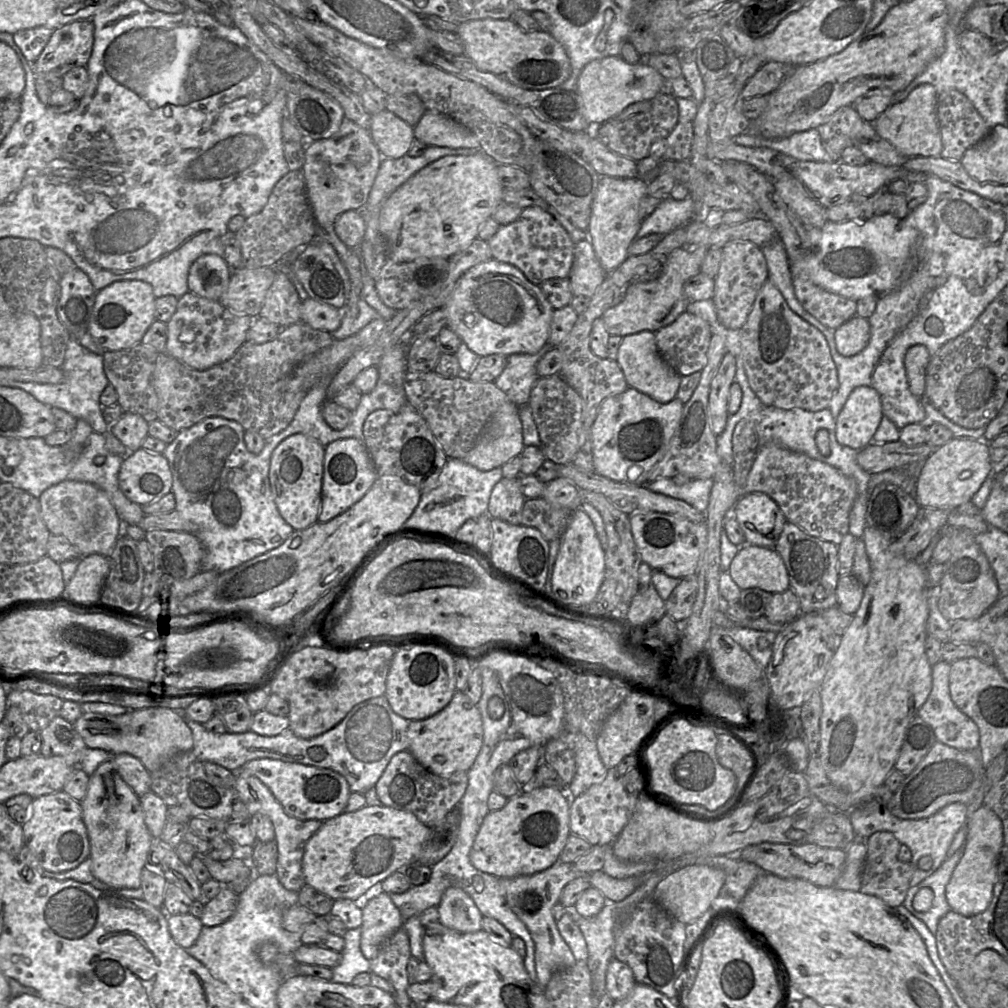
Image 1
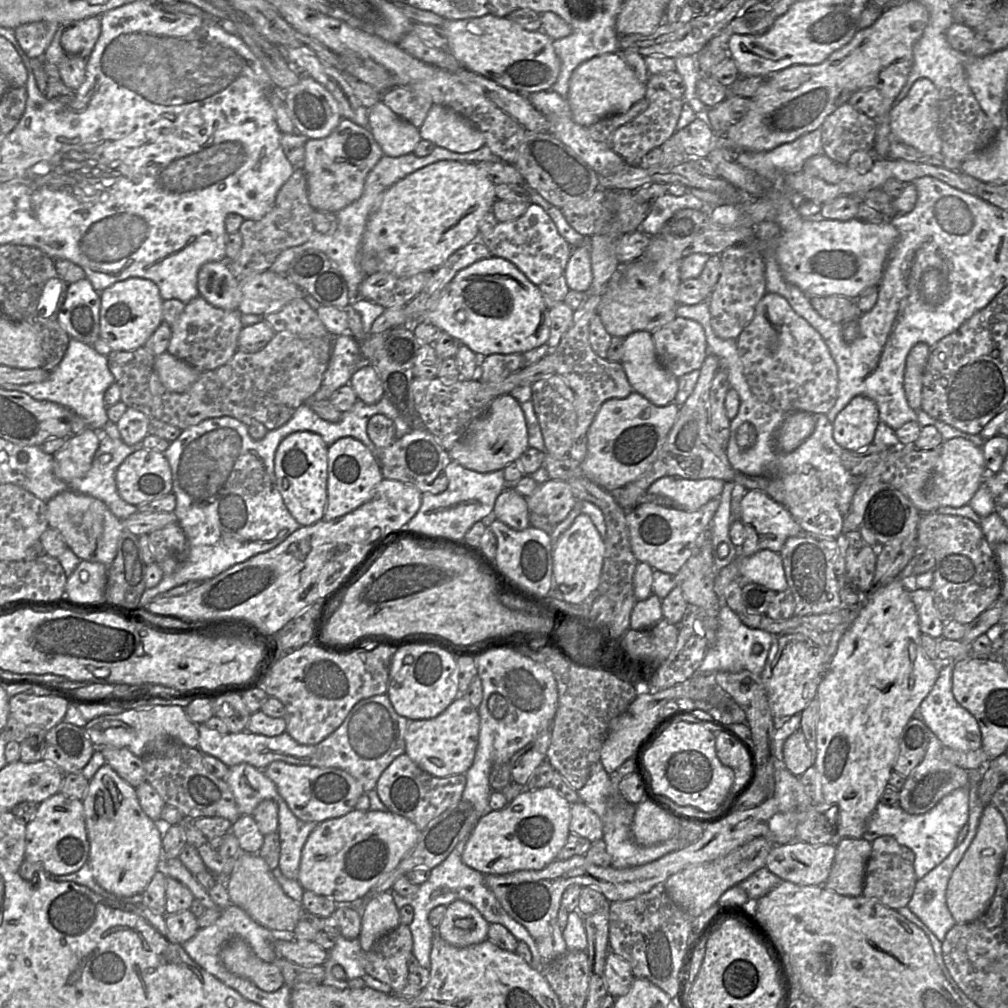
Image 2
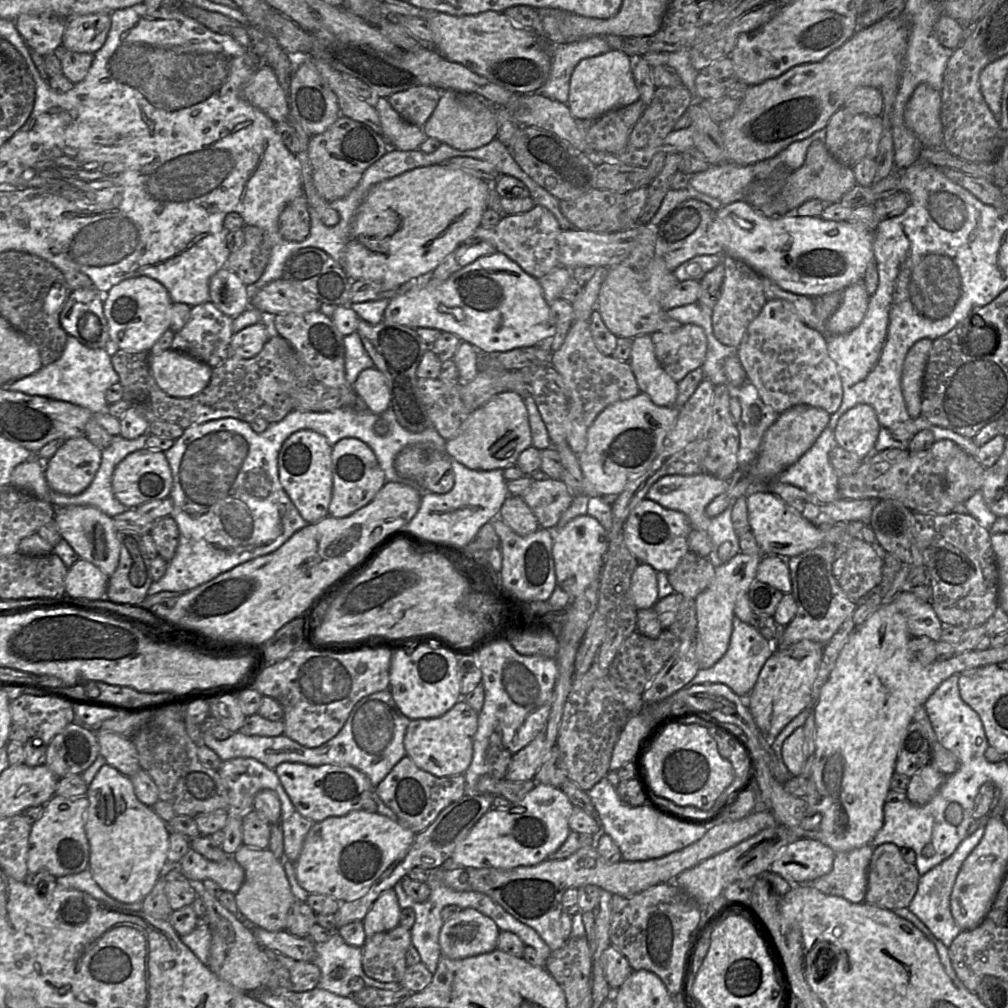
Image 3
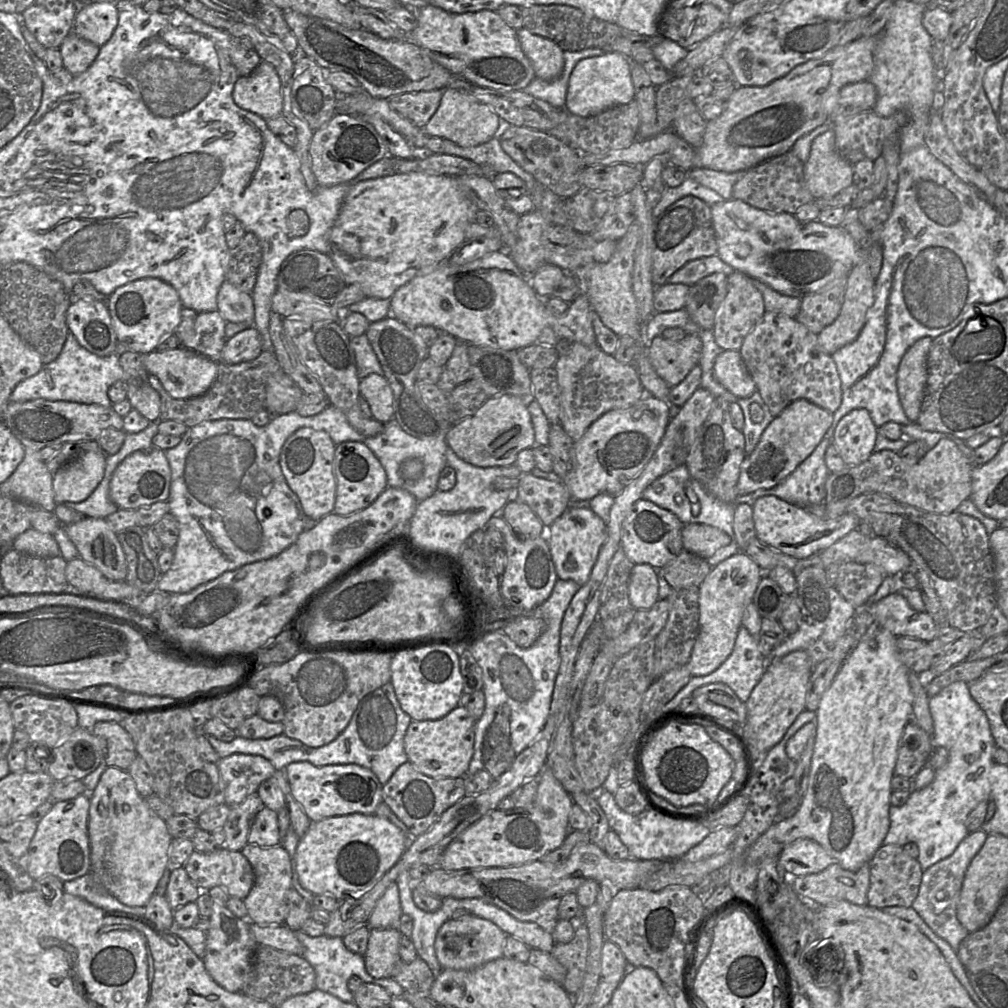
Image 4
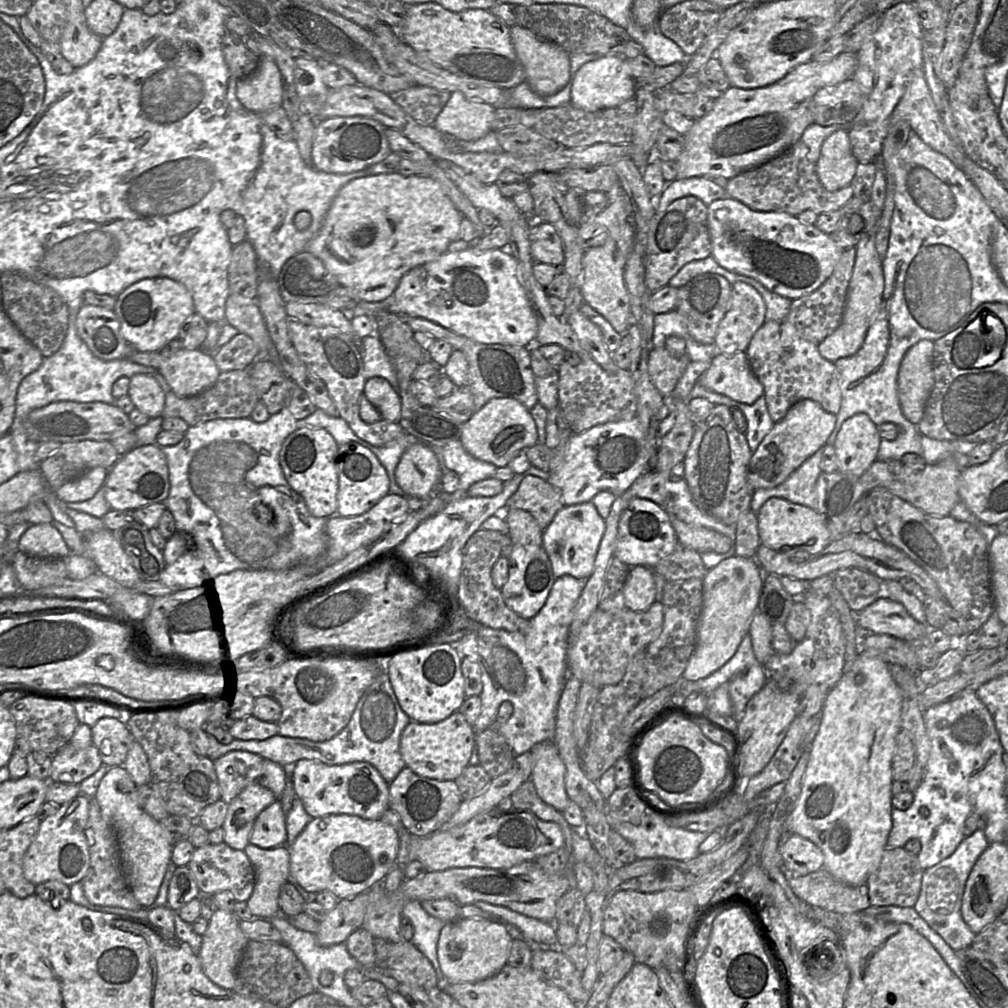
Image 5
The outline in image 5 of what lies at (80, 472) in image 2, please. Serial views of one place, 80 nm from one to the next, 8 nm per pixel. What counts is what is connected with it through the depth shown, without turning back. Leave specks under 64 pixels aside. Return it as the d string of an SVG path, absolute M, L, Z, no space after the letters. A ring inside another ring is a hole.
M95 467L55 491L63 502L82 502L91 499L105 484L109 469Z

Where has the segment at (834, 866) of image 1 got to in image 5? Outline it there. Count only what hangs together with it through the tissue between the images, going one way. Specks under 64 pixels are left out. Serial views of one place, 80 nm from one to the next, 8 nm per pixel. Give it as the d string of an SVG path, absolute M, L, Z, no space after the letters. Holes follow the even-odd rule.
M790 834L781 848L783 868L792 872L794 877L803 876L822 869L824 855L821 849L812 841L803 838L798 834Z

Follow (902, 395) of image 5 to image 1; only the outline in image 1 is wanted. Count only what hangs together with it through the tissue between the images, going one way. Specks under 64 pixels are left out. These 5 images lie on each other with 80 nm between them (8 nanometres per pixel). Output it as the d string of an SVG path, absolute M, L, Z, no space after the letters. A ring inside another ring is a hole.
M916 344L907 349L904 358L910 391L920 399L925 395L926 370L930 357L924 345Z

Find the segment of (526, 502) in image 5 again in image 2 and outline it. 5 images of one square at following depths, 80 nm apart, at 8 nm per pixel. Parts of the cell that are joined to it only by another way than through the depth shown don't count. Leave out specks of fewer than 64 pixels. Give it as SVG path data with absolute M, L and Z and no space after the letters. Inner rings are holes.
M551 479L525 498L530 512L545 516L553 525L564 520L578 501L568 482Z

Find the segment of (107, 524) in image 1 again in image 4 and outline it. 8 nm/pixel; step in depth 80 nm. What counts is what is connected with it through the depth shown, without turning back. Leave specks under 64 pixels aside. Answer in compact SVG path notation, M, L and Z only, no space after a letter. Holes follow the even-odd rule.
M84 517L66 525L65 531L77 548L78 557L96 567L109 580L125 580L125 554L105 519Z

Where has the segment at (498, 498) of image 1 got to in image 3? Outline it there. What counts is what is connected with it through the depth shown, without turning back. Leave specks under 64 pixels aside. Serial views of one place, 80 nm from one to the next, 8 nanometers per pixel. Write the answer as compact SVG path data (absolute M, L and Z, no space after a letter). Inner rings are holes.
M509 495L501 506L499 515L521 536L532 534L540 528L537 518L521 496Z

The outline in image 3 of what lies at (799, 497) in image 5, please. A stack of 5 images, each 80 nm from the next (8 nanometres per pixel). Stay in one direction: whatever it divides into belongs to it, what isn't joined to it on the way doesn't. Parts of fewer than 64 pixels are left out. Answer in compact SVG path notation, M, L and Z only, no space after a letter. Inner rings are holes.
M827 426L813 446L774 481L798 487L822 502L839 499L839 474L829 461L829 453L836 446L834 432Z

